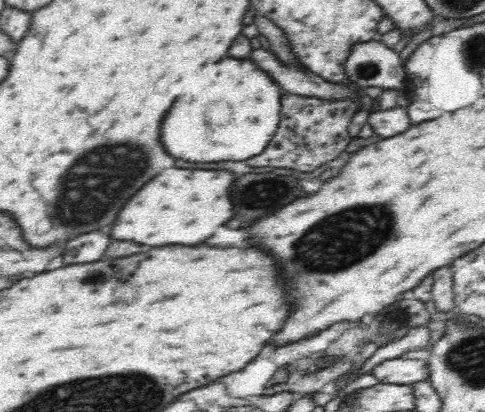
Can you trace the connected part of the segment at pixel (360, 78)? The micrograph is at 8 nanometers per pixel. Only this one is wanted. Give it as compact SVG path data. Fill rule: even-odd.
M381 41L356 42L350 46L350 52L344 62L344 77L346 82L362 88L376 88L402 91L406 85L406 71L400 53L389 48Z

